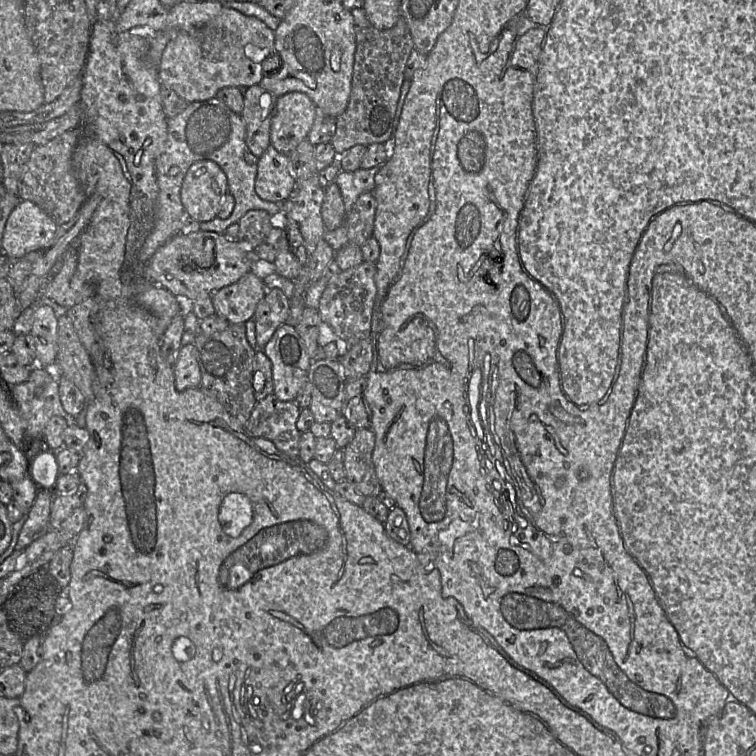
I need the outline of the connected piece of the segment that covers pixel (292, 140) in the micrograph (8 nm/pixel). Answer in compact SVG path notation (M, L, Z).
M302 92L279 96L271 119L270 142L279 152L289 155L307 139L316 115L316 106Z

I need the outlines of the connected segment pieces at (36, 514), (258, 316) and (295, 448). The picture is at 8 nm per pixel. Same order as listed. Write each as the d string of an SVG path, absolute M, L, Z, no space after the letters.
M39 489L36 499L27 514L21 529L15 549L25 550L32 542L44 536L50 526L50 511L54 496L54 489Z
M279 288L267 289L259 302L253 320L257 347L264 348L279 326L289 321L290 299Z
M270 394L257 401L244 428L253 437L268 439L281 452L298 457L301 433L296 422L300 411L294 401L282 401Z

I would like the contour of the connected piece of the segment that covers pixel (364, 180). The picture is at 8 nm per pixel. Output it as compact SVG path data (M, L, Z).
M381 166L370 169L359 168L353 172L341 170L333 182L335 182L341 192L345 210L348 212L357 198L365 192L373 192L375 188L375 175Z

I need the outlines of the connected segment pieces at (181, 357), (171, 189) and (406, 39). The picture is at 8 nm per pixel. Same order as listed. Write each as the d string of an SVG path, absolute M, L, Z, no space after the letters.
M194 344L182 345L174 365L175 386L178 391L201 387L201 370Z
M214 97L205 101L188 103L186 108L178 115L168 118L167 138L162 152L155 162L155 174L158 185L158 197L155 211L154 227L148 234L144 244L139 251L139 261L146 264L159 247L164 245L169 239L180 233L182 218L184 216L184 206L181 202L180 192L184 177L188 169L197 161L212 160L216 162L227 176L228 194L235 199L235 206L231 215L226 219L215 217L207 222L200 222L200 230L224 233L233 223L237 223L249 210L262 209L267 211L271 217L282 224L282 205L280 203L269 202L261 199L255 191L255 180L257 175L258 158L248 148L246 144L246 126L241 115L233 112L220 99Z
M363 8L353 9L351 14L354 19L356 39L351 94L345 112L336 118L336 131L330 141L338 156L357 144L368 147L374 143L385 143L390 139L401 87L405 79L406 63L414 49L410 30L402 17L391 29L378 30L368 20Z

